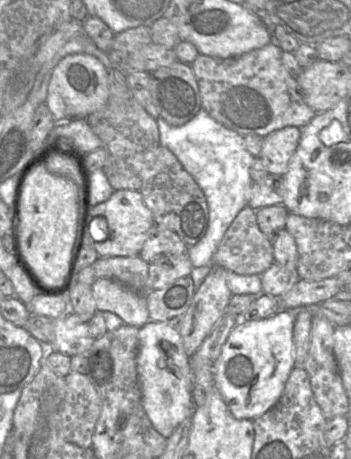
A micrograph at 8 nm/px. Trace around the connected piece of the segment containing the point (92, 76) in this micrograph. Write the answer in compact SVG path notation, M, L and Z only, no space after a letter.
M84 53L68 55L54 67L48 83L46 105L55 121L86 119L101 110L108 100L107 69L99 59Z

